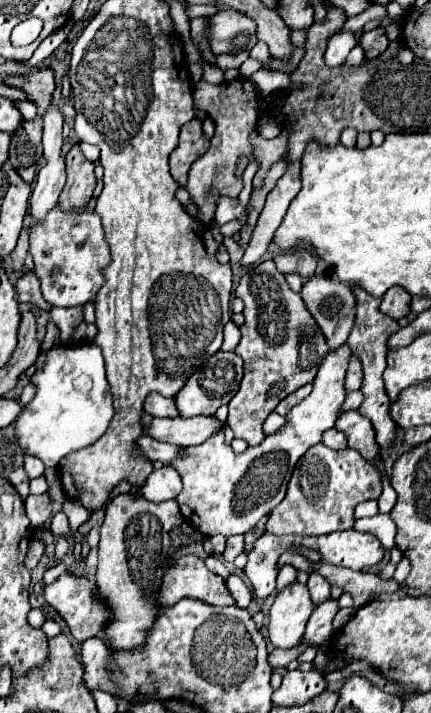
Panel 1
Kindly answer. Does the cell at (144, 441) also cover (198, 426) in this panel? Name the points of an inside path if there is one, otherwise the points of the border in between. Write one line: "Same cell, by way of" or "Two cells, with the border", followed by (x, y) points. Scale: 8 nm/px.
Two cells, with the border (145, 434), (150, 435), (150, 437), (154, 437), (154, 439), (157, 439), (158, 441), (171, 443), (172, 445), (182, 446), (184, 449)

